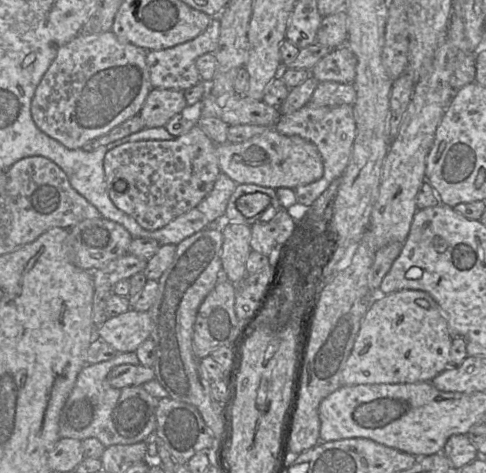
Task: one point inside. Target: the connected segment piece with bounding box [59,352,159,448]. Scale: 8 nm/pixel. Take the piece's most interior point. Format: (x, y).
(126, 416)

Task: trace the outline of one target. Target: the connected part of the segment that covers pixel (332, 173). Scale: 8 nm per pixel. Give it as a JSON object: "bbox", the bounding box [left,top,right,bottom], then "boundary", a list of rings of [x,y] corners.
{"bbox":[274,104,356,208],"boundary":[[[308,104],[290,114],[282,115],[274,126],[275,130],[286,136],[299,136],[313,143],[323,161],[323,176],[312,183],[297,186],[295,196],[297,203],[309,208],[313,202],[328,188],[331,182],[340,178],[350,160],[352,146],[356,137],[356,120],[353,105],[309,106]]]}

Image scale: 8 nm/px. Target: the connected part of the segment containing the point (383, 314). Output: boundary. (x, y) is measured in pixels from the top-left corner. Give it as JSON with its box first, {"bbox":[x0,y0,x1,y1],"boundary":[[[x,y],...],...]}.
{"bbox":[342,290,452,386],"boundary":[[[401,290],[376,295],[360,326],[352,351],[342,371],[342,386],[365,384],[412,384],[431,382],[450,364],[452,338],[447,316],[425,291]]]}

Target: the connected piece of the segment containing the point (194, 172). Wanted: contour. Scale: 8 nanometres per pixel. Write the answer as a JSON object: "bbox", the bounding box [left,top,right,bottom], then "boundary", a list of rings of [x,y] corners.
{"bbox":[104,124,221,231],"boundary":[[[195,124],[189,132],[171,140],[141,140],[123,143],[104,157],[108,194],[117,208],[133,217],[141,227],[154,231],[197,206],[213,189],[221,173],[215,144]]]}

